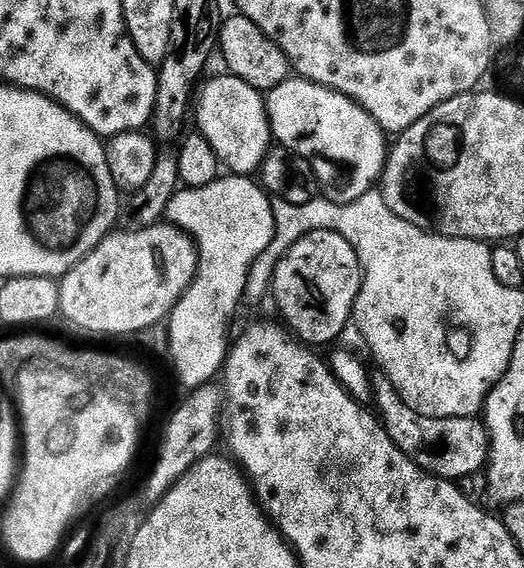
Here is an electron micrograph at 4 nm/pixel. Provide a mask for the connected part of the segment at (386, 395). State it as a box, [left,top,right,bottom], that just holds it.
[371,371,492,482]

